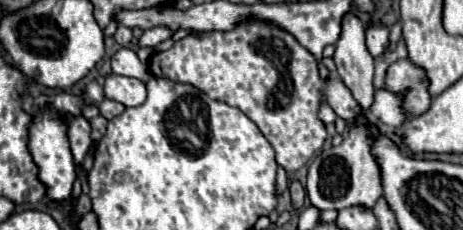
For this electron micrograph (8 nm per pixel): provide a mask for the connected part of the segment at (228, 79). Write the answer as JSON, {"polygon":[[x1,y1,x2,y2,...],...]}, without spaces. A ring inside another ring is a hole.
{"polygon":[[243,22,231,32,203,32,201,36,187,36,175,42,173,48,159,52,159,68,161,76,169,80,177,80,183,84,191,84,203,90,209,98,225,102,229,106,239,108,245,116,249,116,261,134,269,140,275,150,277,164,287,172,297,172,301,166,309,162,309,158,321,150,327,132,323,122,317,118,317,110,321,104,321,76,317,70,317,60,309,50,305,50,291,34,277,26,269,26,263,22]]}

